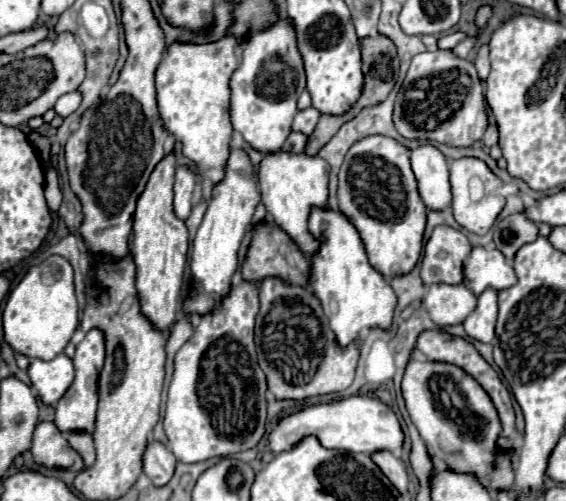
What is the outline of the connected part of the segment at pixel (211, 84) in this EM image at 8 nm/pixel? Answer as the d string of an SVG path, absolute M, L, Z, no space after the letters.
M232 35L206 45L186 45L186 43L172 43L164 59L156 71L156 91L158 91L158 111L162 125L168 133L182 143L182 153L190 161L194 161L198 177L206 179L212 187L224 179L226 161L230 155L230 141L232 141L232 123L228 119L228 103L230 103L230 77L238 67L236 57L236 39Z

